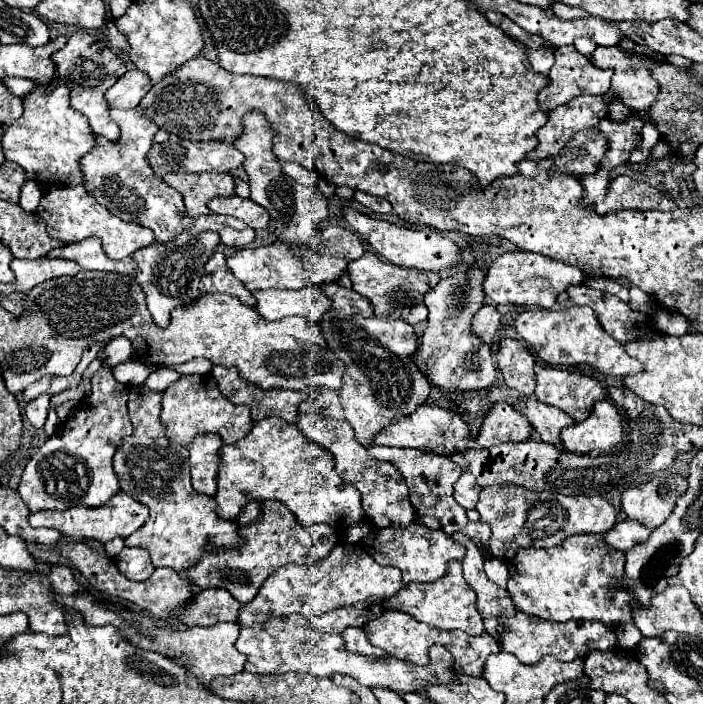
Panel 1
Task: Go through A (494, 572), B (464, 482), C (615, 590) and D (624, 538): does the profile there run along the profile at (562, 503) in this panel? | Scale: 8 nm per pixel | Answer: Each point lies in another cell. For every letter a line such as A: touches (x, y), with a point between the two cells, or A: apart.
A: touches (498, 557)
B: touches (478, 497)
C: touches (552, 546)
D: touches (609, 528)

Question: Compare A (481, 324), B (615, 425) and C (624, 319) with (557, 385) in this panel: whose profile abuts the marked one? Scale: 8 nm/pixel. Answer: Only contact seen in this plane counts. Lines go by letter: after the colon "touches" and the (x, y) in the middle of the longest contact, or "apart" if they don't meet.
A: apart
B: touches (591, 409)
C: apart

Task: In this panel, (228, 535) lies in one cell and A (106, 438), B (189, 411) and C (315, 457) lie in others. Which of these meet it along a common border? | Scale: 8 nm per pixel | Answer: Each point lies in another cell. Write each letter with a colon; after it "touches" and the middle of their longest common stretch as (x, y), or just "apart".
A: touches (123, 439)
B: touches (165, 427)
C: touches (218, 514)

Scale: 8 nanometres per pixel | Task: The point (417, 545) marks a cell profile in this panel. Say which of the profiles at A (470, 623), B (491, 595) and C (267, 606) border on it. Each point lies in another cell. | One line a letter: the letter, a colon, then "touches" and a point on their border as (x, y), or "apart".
A: touches (435, 579)
B: touches (460, 544)
C: touches (383, 564)

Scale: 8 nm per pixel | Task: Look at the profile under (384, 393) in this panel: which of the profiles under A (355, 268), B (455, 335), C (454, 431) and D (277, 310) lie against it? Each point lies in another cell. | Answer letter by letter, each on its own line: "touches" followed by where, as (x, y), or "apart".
A: touches (375, 313)
B: touches (417, 367)
C: touches (397, 420)
D: touches (329, 298)

